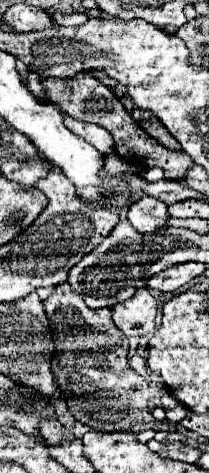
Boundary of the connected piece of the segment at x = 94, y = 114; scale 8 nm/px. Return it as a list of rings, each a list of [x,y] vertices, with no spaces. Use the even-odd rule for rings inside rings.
[[[79,72],[73,78],[45,78],[43,86],[47,90],[49,102],[59,104],[63,112],[73,116],[75,120],[91,122],[91,124],[97,124],[97,126],[103,126],[105,130],[109,130],[111,136],[115,138],[115,152],[123,160],[127,160],[129,164],[133,164],[137,168],[159,166],[159,168],[165,170],[165,178],[173,178],[173,180],[181,180],[187,174],[187,168],[193,166],[193,160],[191,160],[191,156],[187,156],[187,152],[183,152],[183,150],[179,150],[179,152],[177,150],[169,150],[163,144],[159,144],[157,140],[153,140],[131,118],[131,114],[123,108],[119,98],[107,86],[103,86],[97,78],[93,78],[89,72]]]

